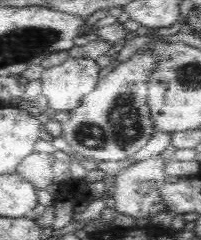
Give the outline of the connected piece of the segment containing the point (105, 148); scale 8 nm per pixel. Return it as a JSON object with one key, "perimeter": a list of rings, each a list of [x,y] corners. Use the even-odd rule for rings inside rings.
{"perimeter":[[[145,52],[117,64],[102,80],[97,81],[94,88],[83,98],[81,105],[70,110],[69,120],[60,125],[61,137],[69,145],[71,156],[100,164],[104,161],[132,159],[133,155],[145,147],[155,132],[145,106],[145,81],[151,67],[153,58]]]}

